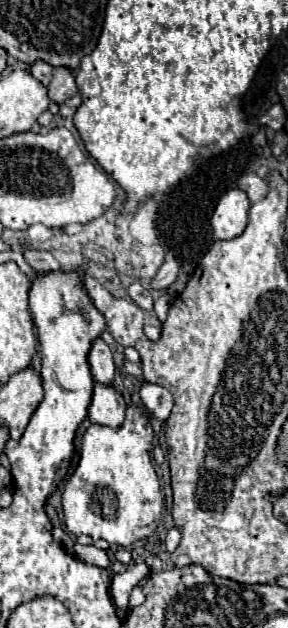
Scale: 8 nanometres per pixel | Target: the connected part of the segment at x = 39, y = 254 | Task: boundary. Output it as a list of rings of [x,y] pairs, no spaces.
[[[27,249],[27,251],[23,251],[23,257],[31,265],[33,271],[49,271],[49,269],[53,271],[53,269],[61,267],[59,261],[47,251],[29,251]]]

